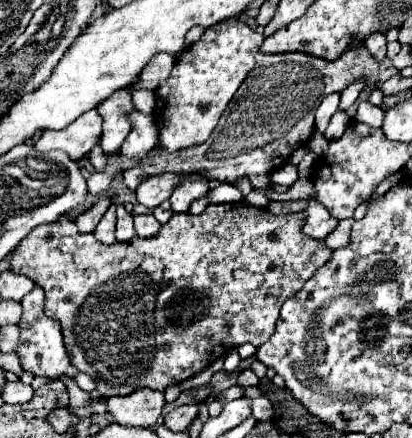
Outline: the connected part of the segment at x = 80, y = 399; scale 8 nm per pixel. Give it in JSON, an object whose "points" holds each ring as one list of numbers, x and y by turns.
{"points":[[67,377,67,381,63,381,63,383,69,389,69,405,71,407,81,407,81,405,85,405,91,399,91,395,85,393,83,389,79,389,77,383,71,377]]}

